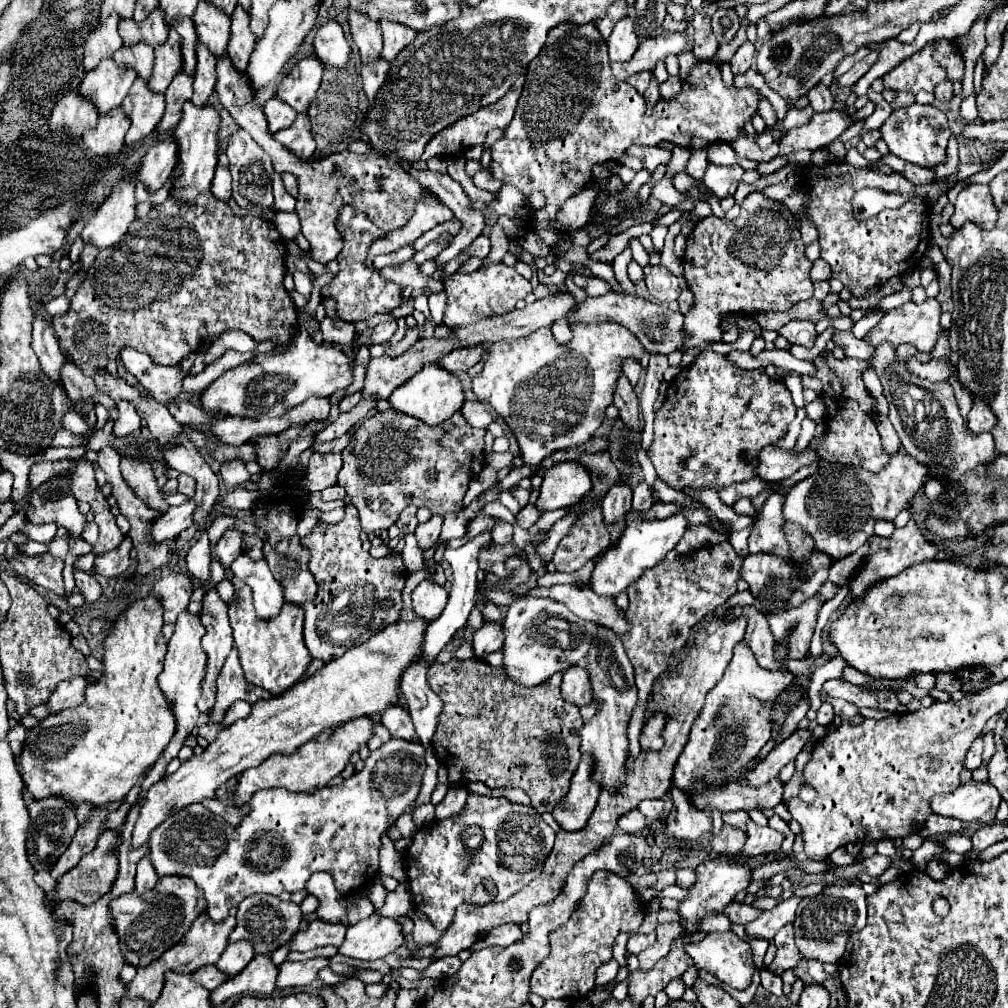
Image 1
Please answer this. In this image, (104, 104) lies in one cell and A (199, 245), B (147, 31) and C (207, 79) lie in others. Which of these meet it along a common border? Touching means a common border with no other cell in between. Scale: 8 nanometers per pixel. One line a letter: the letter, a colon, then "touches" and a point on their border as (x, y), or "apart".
A: apart
B: apart
C: apart

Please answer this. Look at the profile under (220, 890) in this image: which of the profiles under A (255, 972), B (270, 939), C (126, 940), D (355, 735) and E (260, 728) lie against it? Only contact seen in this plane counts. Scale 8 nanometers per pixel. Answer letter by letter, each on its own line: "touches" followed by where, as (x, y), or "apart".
A: apart
B: touches (243, 899)
C: touches (193, 882)
D: touches (286, 789)
E: touches (169, 816)

